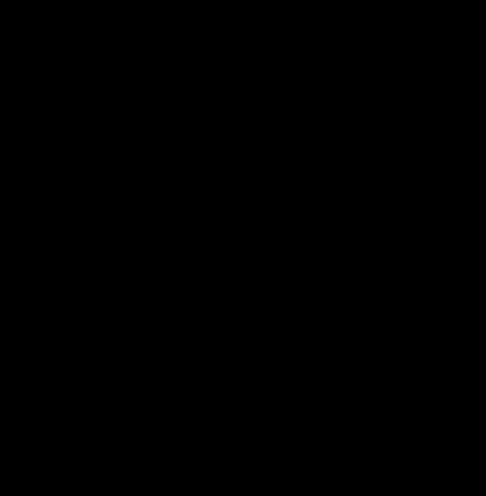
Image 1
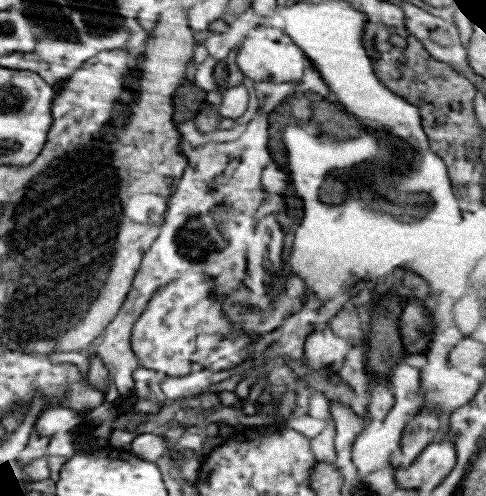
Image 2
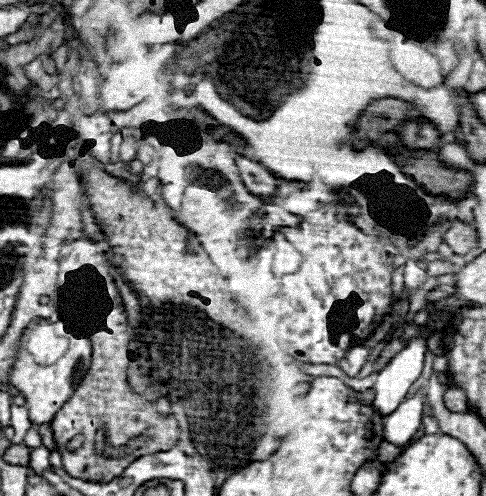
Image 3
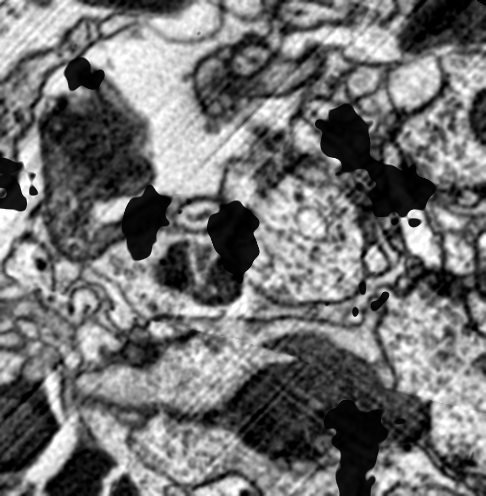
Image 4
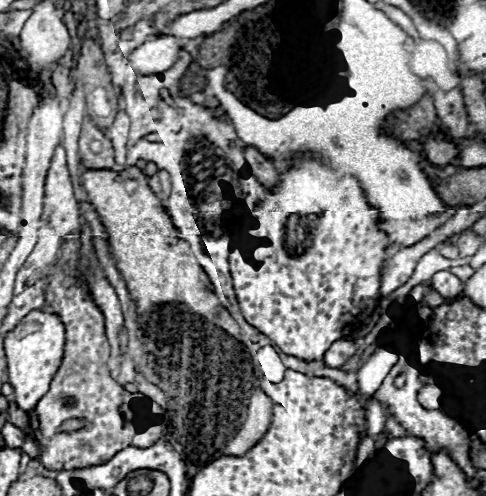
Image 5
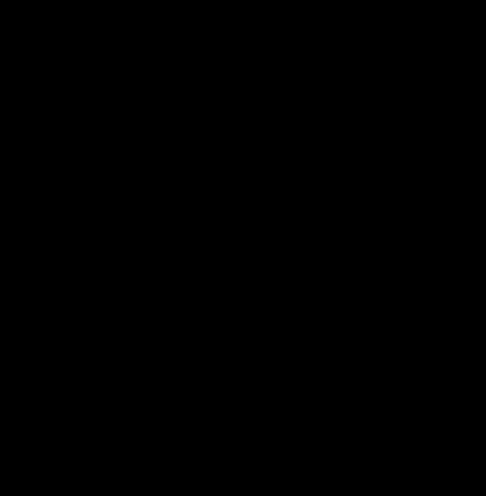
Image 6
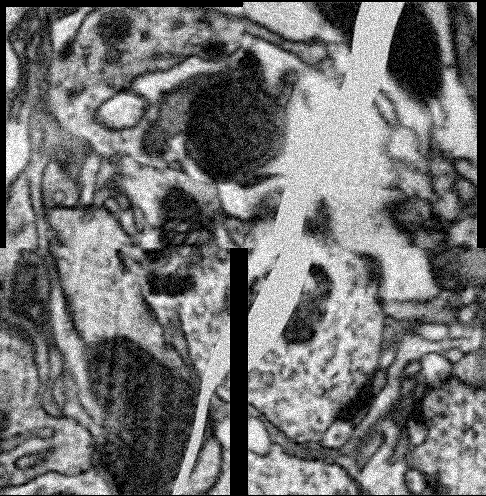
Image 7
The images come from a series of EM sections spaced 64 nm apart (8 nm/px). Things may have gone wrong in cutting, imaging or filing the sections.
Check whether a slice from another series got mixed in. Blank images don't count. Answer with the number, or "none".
none

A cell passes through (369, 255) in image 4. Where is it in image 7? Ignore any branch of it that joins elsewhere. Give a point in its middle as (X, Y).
(339, 435)

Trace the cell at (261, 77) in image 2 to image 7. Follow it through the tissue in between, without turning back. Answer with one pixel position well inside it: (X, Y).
(125, 110)

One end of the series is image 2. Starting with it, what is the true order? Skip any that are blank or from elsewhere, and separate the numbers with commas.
2, 4, 3, 5, 7

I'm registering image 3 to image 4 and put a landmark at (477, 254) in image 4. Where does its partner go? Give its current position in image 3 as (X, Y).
(412, 440)

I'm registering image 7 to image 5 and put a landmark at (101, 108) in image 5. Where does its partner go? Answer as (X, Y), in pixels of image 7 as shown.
(71, 143)

